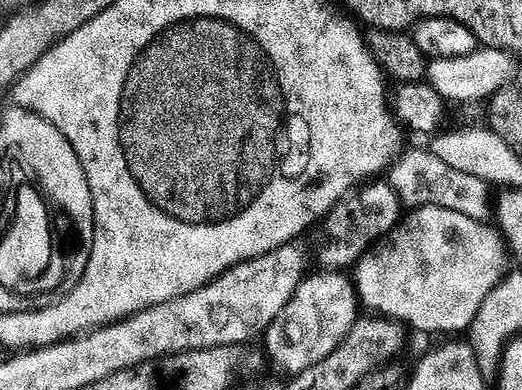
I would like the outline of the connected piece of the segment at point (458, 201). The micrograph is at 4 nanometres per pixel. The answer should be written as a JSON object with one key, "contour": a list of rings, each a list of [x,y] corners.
{"contour":[[[427,148],[407,153],[390,169],[390,184],[393,191],[400,196],[400,204],[405,210],[442,207],[446,211],[458,211],[458,215],[466,215],[475,221],[488,223],[493,220],[494,193],[486,182],[474,179],[474,175],[466,175],[463,171],[454,171],[454,167],[442,163],[442,159],[438,159],[438,155]]]}

